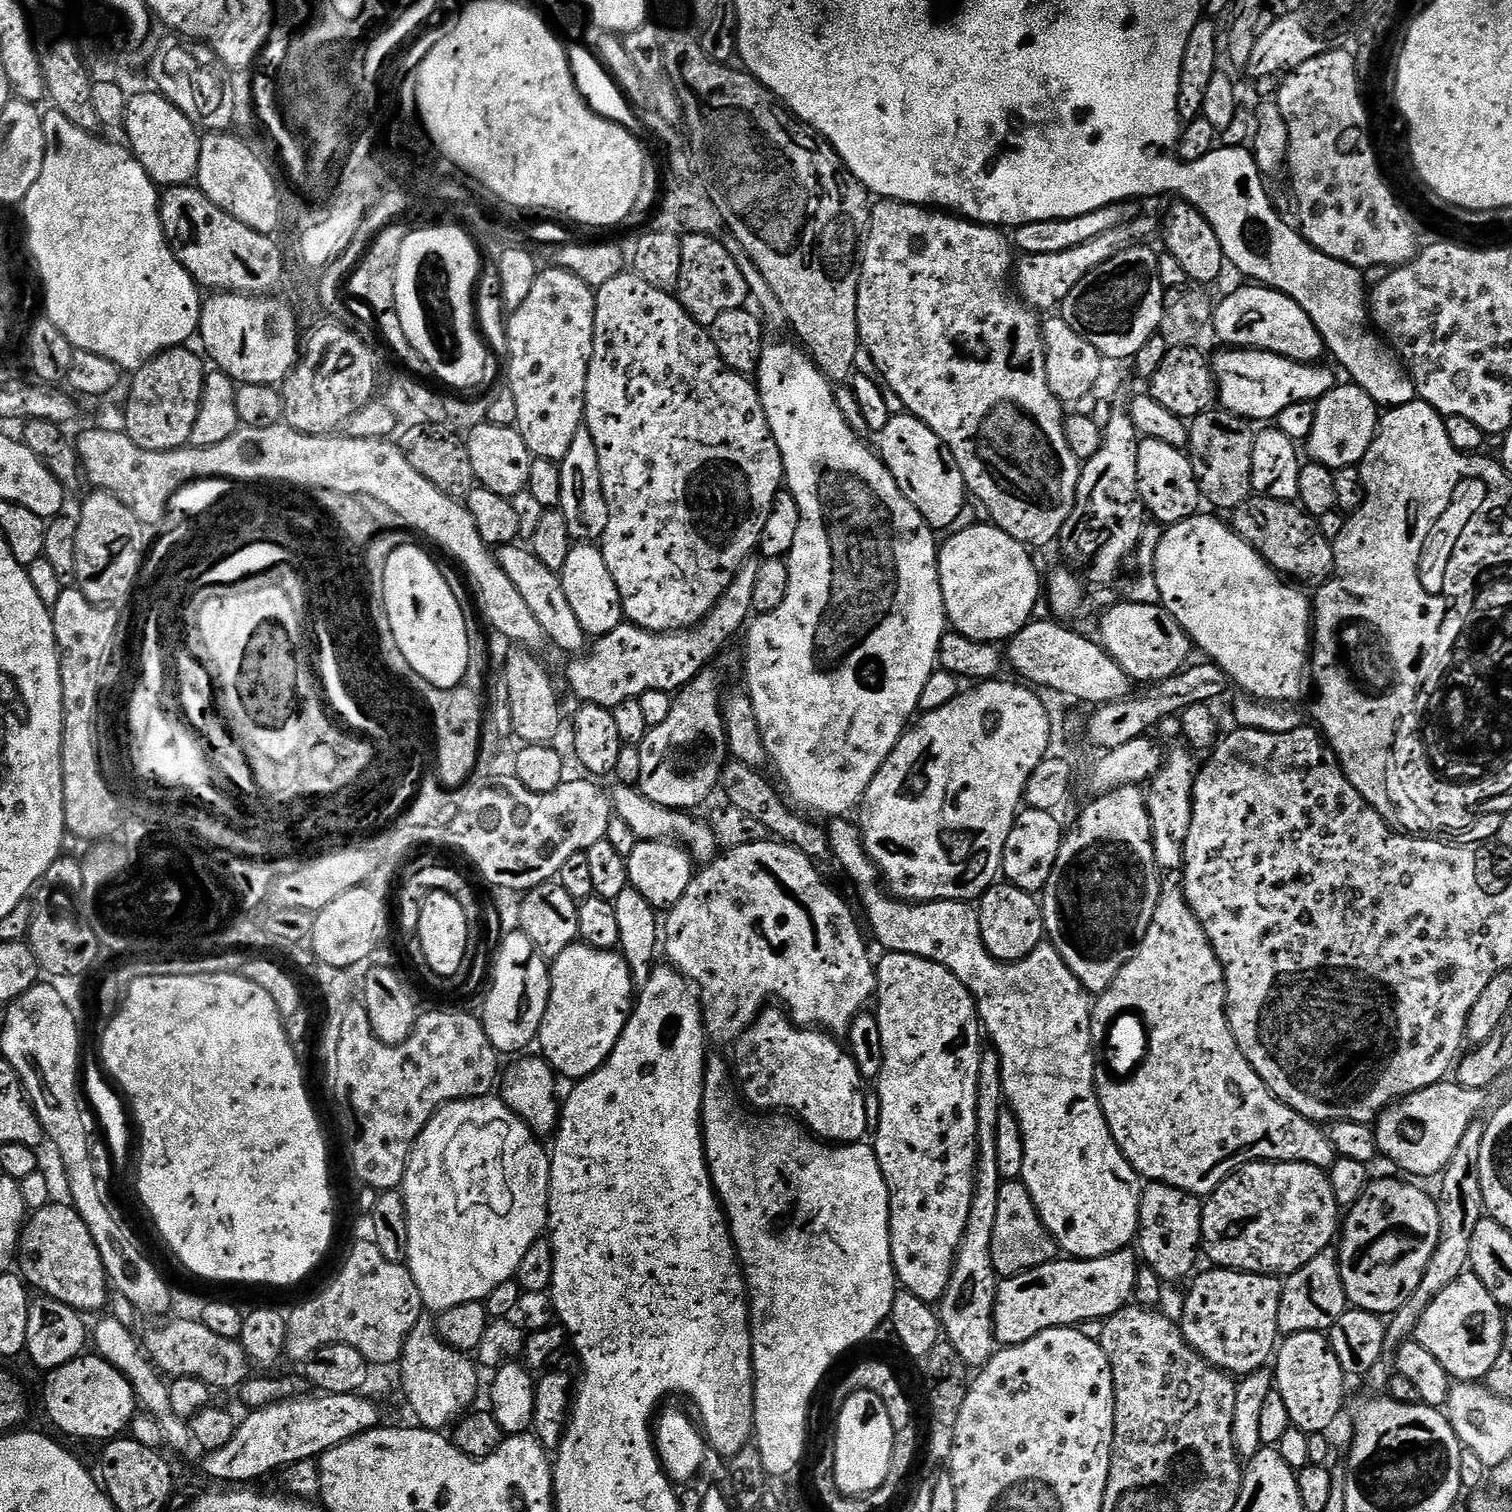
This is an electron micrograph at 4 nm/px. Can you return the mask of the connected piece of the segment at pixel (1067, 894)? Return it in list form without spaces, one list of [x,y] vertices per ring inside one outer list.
[[[1139,787],[1115,788],[1113,792],[1099,793],[1084,808],[1084,813],[1076,820],[1076,825],[1063,837],[1060,846],[1060,853],[1057,855],[1057,862],[1053,872],[1047,882],[1047,891],[1052,891],[1052,904],[1043,905],[1044,922],[1049,929],[1057,928],[1060,932],[1068,935],[1068,940],[1072,944],[1063,945],[1062,955],[1064,961],[1070,966],[1070,970],[1077,976],[1078,982],[1089,994],[1099,994],[1107,990],[1114,982],[1115,975],[1118,974],[1122,966],[1126,966],[1128,959],[1136,953],[1136,948],[1146,938],[1146,930],[1150,930],[1150,922],[1154,922],[1154,910],[1158,910],[1158,898],[1160,897],[1160,886],[1162,883],[1162,869],[1156,860],[1156,842],[1152,840],[1152,819],[1148,813],[1148,801],[1145,793]]]

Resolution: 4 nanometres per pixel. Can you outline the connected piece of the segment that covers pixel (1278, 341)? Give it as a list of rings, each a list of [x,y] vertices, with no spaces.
[[[1245,284],[1234,294],[1223,297],[1215,307],[1213,313],[1212,330],[1224,342],[1223,345],[1232,348],[1265,350],[1280,354],[1300,363],[1311,363],[1320,358],[1320,354],[1325,353],[1324,339],[1320,331],[1314,326],[1313,319],[1306,314],[1306,310],[1298,302],[1294,302],[1288,295],[1280,291],[1274,291],[1264,285]]]

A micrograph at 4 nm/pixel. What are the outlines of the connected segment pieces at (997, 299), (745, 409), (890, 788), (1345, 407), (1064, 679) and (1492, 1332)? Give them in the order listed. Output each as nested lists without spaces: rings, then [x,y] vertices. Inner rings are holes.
[[[877,199],[872,204],[870,238],[866,242],[864,265],[861,270],[858,330],[863,351],[866,356],[868,352],[869,358],[876,363],[877,370],[884,375],[883,383],[885,385],[888,383],[892,387],[893,394],[905,404],[903,407],[909,413],[924,420],[932,428],[934,434],[938,434],[944,440],[947,451],[952,452],[954,458],[959,460],[967,491],[973,497],[976,495],[975,499],[984,508],[988,507],[988,512],[992,515],[989,516],[991,523],[1004,532],[1008,532],[1021,544],[1033,546],[1032,544],[1048,544],[1051,540],[1053,543],[1059,537],[1076,505],[1076,491],[1080,480],[1072,480],[1072,484],[1068,484],[1068,464],[1064,464],[1064,456],[1056,452],[1056,440],[1052,440],[1052,436],[1044,432],[1044,424],[1040,424],[1040,420],[1065,420],[1066,408],[1056,397],[1054,390],[1050,390],[1041,317],[1036,317],[1039,315],[1023,300],[1017,298],[1010,287],[1010,273],[1014,268],[1014,255],[1012,256],[1014,244],[1003,234],[1005,235],[999,227],[981,224],[959,214],[933,210],[922,204],[907,204],[901,200]]]
[[[623,270],[616,277],[610,279],[604,285],[595,289],[596,294],[596,329],[594,330],[594,350],[590,358],[590,370],[586,378],[586,398],[584,399],[584,418],[585,420],[592,416],[592,421],[586,424],[586,427],[592,431],[592,437],[597,444],[597,449],[600,451],[599,465],[601,466],[603,493],[607,499],[609,512],[608,524],[606,530],[600,539],[600,549],[603,558],[606,559],[606,564],[610,566],[614,582],[620,591],[620,597],[624,599],[624,615],[631,623],[636,624],[639,628],[646,628],[651,632],[679,632],[681,628],[694,628],[699,624],[700,620],[710,611],[710,609],[724,597],[728,591],[730,582],[736,577],[736,571],[745,564],[749,559],[748,556],[752,551],[756,552],[758,545],[761,543],[763,528],[766,526],[767,519],[770,518],[772,507],[775,504],[775,496],[779,494],[782,485],[786,480],[784,470],[784,455],[779,452],[778,442],[775,441],[771,434],[770,422],[767,421],[766,410],[763,408],[763,400],[760,397],[760,390],[757,385],[743,372],[736,372],[732,368],[728,368],[727,362],[720,356],[715,343],[709,336],[709,329],[692,315],[683,303],[676,301],[668,292],[663,292],[663,287],[657,286],[655,283],[647,281],[646,278],[637,275],[635,271]]]
[[[985,679],[975,685],[977,688],[972,688],[969,692],[961,691],[959,695],[954,696],[952,701],[946,702],[944,706],[940,706],[938,709],[929,707],[925,716],[922,717],[923,715],[921,715],[905,731],[904,736],[894,746],[890,758],[886,758],[886,762],[882,762],[878,774],[874,774],[874,778],[868,787],[868,793],[863,798],[863,803],[868,804],[868,821],[862,824],[863,844],[868,857],[879,869],[879,875],[882,877],[883,883],[888,888],[889,886],[892,887],[890,892],[893,897],[905,902],[927,902],[929,900],[962,900],[968,902],[973,899],[971,896],[980,898],[989,887],[997,883],[1002,872],[1001,864],[1006,850],[1007,838],[1009,838],[1011,828],[1021,811],[1027,782],[1029,782],[1035,768],[1049,755],[1048,747],[1052,744],[1052,720],[1048,717],[1047,706],[1035,696],[1034,693],[1036,692],[1031,687],[1020,682],[1011,684],[1010,681],[1002,679]]]
[[[1354,382],[1337,383],[1321,400],[1315,401],[1314,411],[1307,429],[1308,452],[1313,461],[1327,465],[1328,460],[1338,461],[1339,467],[1359,465],[1370,450],[1378,431],[1378,406]]]
[[[1036,618],[1025,624],[1022,631],[1009,639],[1006,648],[1006,660],[1022,676],[1020,677],[1021,679],[1035,687],[1046,686],[1076,700],[1090,702],[1092,706],[1125,700],[1133,691],[1131,688],[1134,686],[1131,678],[1113,657],[1107,653],[1102,644],[1095,639],[1093,640],[1058,622]]]
[[[1466,1270],[1430,1303],[1421,1321],[1418,1322],[1414,1338],[1442,1362],[1442,1366],[1447,1369],[1453,1381],[1480,1382],[1487,1377],[1494,1362],[1498,1362],[1498,1354],[1504,1345],[1505,1319],[1505,1309],[1500,1307],[1494,1294],[1486,1290],[1486,1286],[1471,1270]]]

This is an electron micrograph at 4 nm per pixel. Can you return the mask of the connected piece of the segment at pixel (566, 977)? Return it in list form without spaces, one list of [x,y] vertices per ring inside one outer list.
[[[587,942],[571,943],[551,961],[550,967],[552,989],[538,1035],[539,1051],[561,1077],[569,1076],[572,1082],[583,1080],[607,1062],[614,1046],[618,1046],[618,1038],[622,1038],[624,1028],[628,1025],[634,1007],[632,971],[619,951],[593,947]]]

